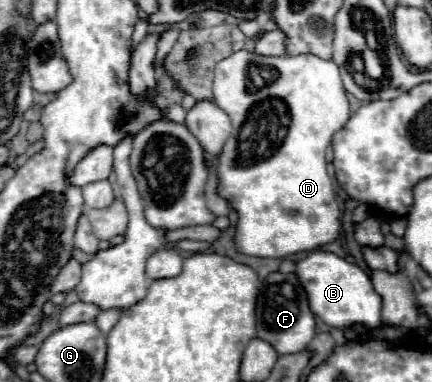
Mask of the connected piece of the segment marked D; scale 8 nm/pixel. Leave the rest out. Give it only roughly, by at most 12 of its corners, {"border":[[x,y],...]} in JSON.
{"border":[[332,60],[214,68],[234,244],[286,258],[340,236]]}

